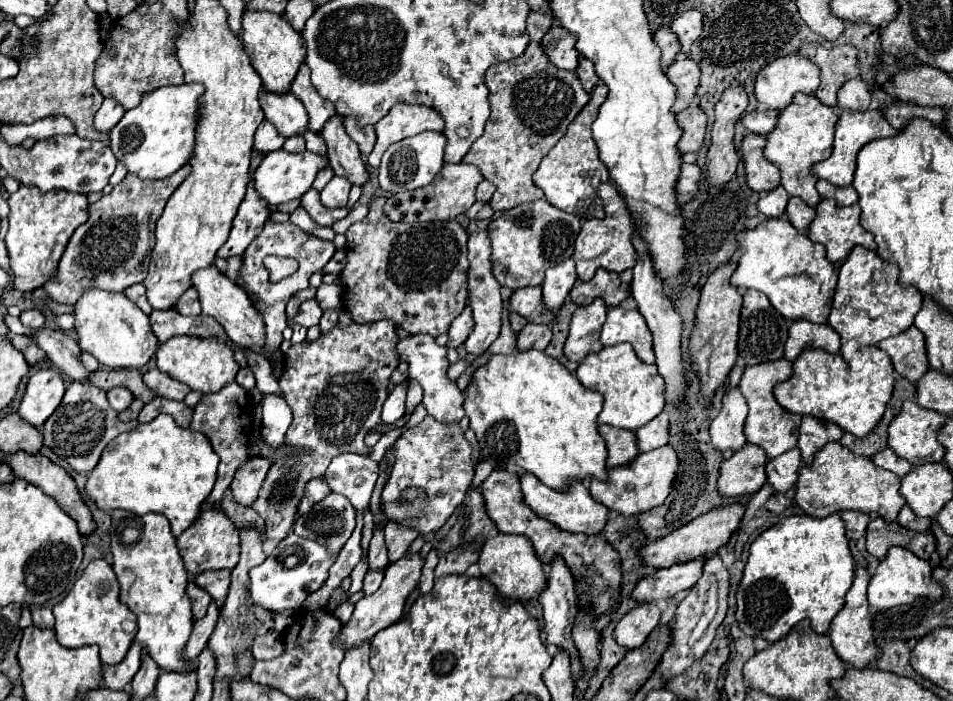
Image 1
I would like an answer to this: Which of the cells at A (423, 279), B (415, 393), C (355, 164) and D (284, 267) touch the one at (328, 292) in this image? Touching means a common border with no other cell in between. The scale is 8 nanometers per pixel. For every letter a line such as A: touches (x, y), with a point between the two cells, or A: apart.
A: touches (343, 298)
B: apart
C: apart
D: apart

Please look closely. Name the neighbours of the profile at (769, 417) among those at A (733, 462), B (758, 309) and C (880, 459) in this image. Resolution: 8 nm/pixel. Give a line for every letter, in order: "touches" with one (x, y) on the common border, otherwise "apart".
A: touches (759, 447)
B: touches (765, 362)
C: apart

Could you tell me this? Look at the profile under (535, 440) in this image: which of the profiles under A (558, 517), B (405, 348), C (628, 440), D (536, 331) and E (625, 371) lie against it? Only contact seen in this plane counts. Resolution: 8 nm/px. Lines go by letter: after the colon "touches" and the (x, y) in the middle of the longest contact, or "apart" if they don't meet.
A: touches (551, 486)
B: touches (462, 404)
C: touches (605, 445)
D: touches (531, 348)
E: touches (592, 390)

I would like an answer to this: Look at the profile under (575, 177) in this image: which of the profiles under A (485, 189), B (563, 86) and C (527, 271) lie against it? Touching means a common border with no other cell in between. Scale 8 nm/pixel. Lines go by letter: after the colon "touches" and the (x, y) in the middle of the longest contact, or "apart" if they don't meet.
A: apart
B: touches (552, 146)
C: touches (562, 210)

